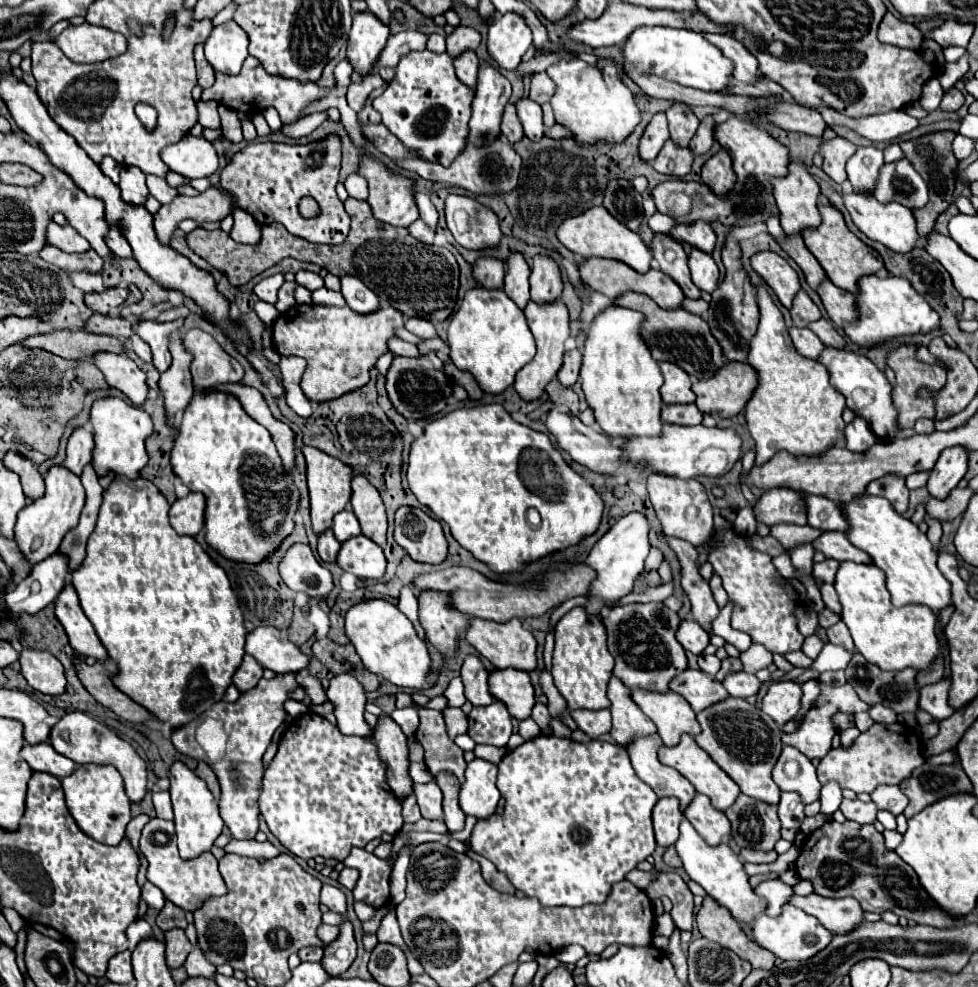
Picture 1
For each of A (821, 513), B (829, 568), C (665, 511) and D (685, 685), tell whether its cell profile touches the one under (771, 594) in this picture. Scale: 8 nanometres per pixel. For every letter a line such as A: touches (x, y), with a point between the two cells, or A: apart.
A: apart
B: apart
C: touches (708, 539)
D: apart

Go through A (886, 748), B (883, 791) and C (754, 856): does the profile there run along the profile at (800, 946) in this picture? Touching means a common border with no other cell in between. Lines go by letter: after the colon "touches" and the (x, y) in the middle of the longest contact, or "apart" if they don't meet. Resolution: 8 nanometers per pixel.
A: apart
B: apart
C: apart

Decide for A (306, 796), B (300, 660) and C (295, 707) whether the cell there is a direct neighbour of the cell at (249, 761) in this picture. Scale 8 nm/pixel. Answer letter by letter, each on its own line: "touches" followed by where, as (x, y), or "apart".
A: touches (260, 792)
B: touches (286, 673)
C: touches (283, 706)

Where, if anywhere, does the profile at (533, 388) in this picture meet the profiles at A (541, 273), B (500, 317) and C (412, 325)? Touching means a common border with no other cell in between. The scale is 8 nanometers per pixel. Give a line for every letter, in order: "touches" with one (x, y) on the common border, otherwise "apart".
A: touches (544, 303)
B: touches (534, 342)
C: apart

